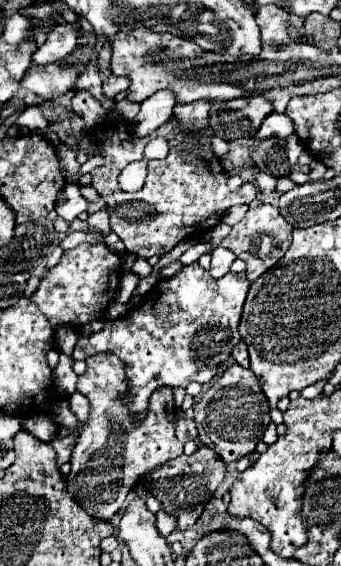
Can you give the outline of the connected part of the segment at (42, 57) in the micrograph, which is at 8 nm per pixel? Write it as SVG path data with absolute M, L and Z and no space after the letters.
M60 22L54 26L54 30L48 32L46 42L32 54L32 60L36 64L52 64L60 62L64 56L68 56L78 44L78 30L74 24Z

